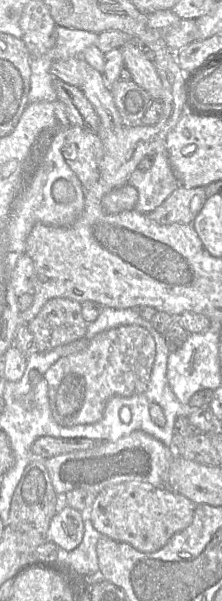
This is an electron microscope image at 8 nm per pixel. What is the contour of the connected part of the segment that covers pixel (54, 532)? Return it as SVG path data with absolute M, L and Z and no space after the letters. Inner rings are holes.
M65 506L52 518L48 529L48 541L61 549L74 550L82 542L83 536L84 521L80 511Z

